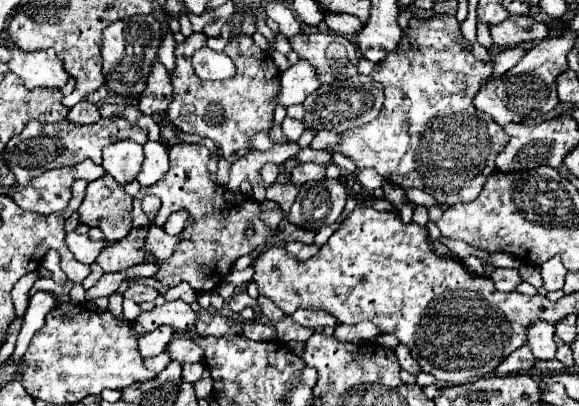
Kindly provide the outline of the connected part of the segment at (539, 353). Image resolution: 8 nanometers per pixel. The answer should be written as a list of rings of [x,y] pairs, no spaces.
[[[536,321],[526,331],[526,345],[530,347],[536,359],[554,359],[556,343],[554,343],[554,325],[546,321]]]

